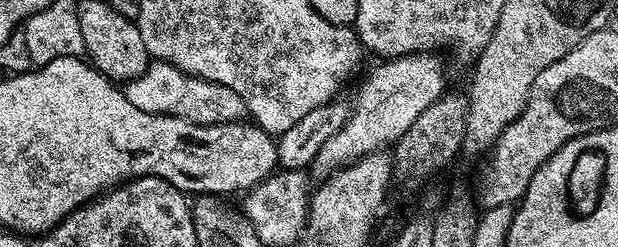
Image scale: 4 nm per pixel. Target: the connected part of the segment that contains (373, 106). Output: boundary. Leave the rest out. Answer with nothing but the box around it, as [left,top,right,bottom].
[310,52,445,180]

